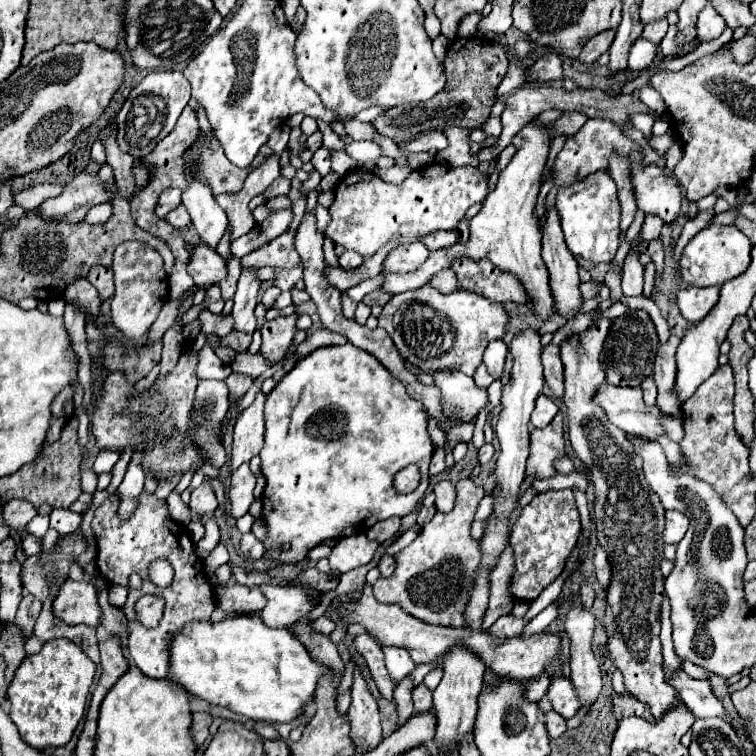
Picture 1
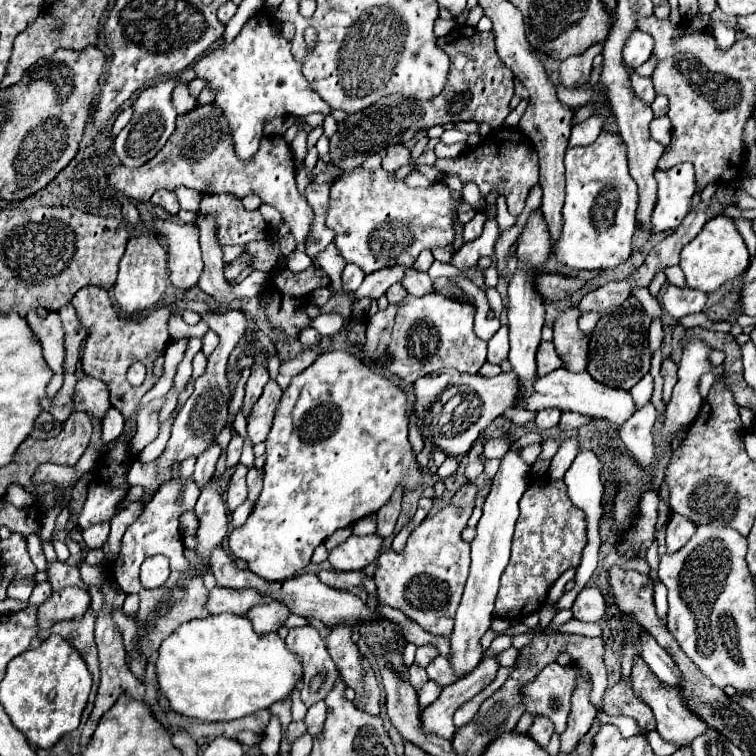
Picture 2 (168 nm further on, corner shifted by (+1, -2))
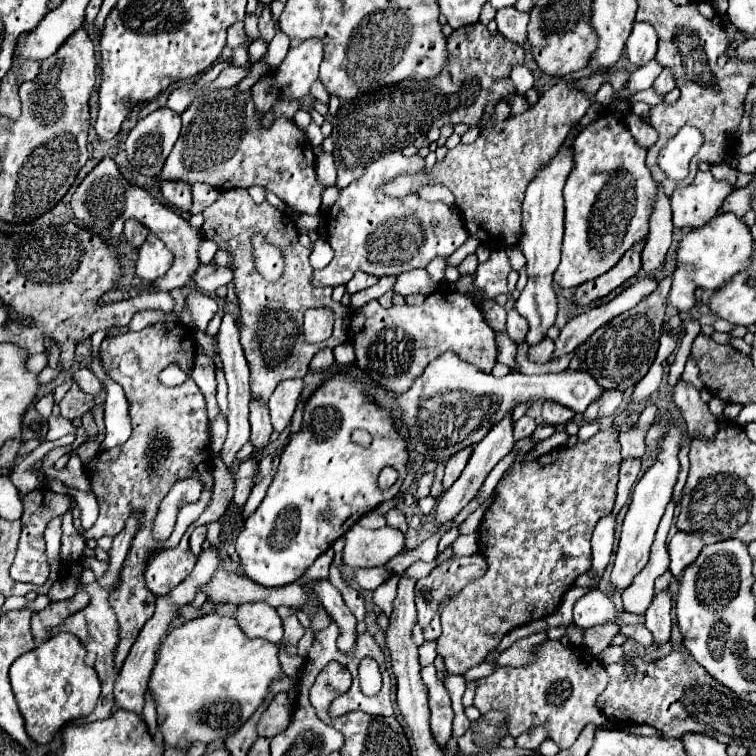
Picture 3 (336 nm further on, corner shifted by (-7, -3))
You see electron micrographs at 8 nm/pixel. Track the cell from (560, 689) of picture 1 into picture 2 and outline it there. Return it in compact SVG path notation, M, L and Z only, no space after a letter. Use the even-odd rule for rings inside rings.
M558 662L548 664L536 680L522 686L522 702L526 712L532 716L546 716L554 722L554 732L562 734L566 730L566 720L570 714L570 698L576 688L576 678L582 678L584 668L570 664L560 666Z

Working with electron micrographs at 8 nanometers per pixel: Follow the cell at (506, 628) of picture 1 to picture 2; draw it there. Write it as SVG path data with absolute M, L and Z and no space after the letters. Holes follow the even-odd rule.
M496 656L492 658L484 658L480 662L480 666L476 666L476 670L472 670L472 674L466 674L464 678L460 678L458 682L454 682L452 686L444 688L440 698L430 704L428 708L422 710L422 726L426 732L434 732L438 736L444 738L452 738L456 728L452 722L454 712L470 698L474 698L480 690L484 690L484 686L488 686L494 676L498 672L498 662Z

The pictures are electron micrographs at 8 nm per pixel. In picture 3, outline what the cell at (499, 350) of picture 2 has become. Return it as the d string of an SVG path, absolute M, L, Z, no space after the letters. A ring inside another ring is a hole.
M512 309L512 311L508 313L506 333L508 333L508 337L510 337L516 345L524 341L524 335L526 335L526 331L528 331L528 327L526 327L526 325L528 325L528 323L524 323L524 317L522 317L516 309Z

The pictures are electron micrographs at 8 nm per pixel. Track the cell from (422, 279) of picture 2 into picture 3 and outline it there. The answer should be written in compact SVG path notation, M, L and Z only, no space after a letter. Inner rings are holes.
M412 269L412 271L406 271L404 275L398 275L394 293L400 293L404 297L412 295L412 293L424 293L424 295L428 295L434 289L436 289L436 283L428 275L426 269Z

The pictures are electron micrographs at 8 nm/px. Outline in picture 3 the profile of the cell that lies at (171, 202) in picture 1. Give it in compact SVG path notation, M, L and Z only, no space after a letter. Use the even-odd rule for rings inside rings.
M162 183L160 193L176 209L180 209L184 213L190 213L192 193L190 193L190 187L188 185L184 185L184 183Z

